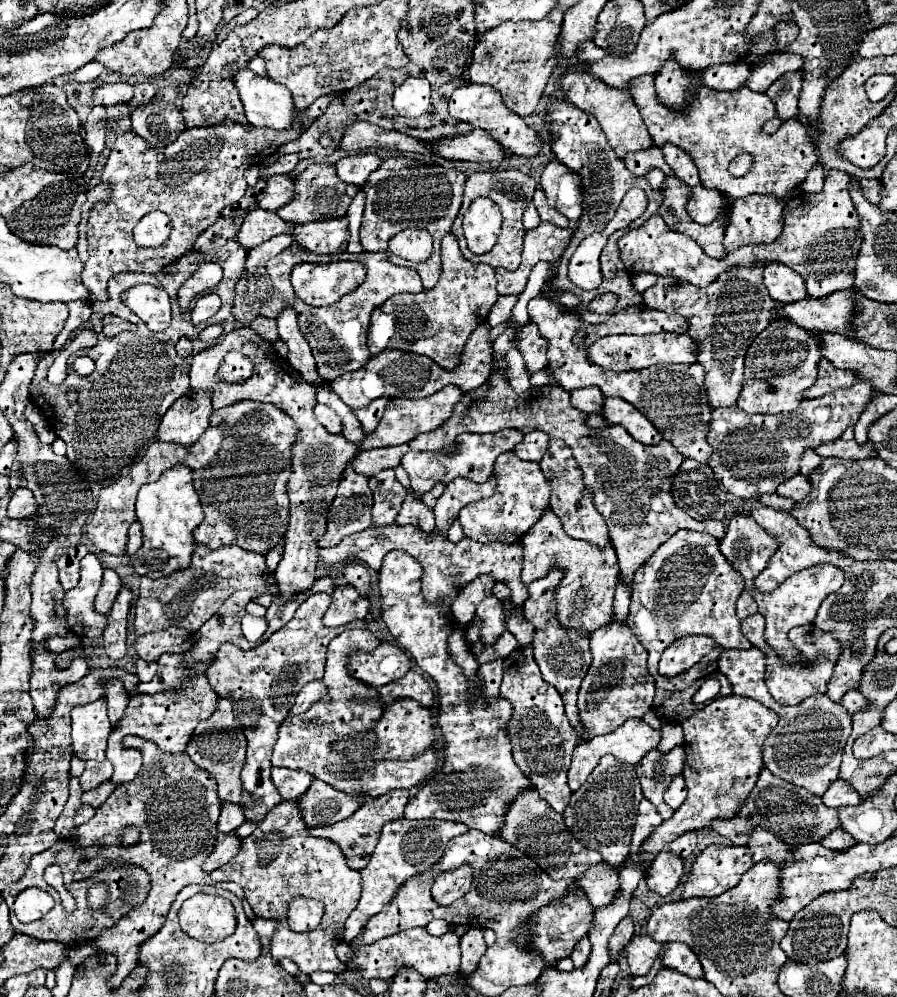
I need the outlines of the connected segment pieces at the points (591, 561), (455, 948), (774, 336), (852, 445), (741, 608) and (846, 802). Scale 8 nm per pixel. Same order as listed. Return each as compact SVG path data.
M546 508L544 516L532 526L524 536L524 570L522 580L524 584L530 584L556 564L564 570L564 578L560 586L556 588L556 606L558 606L558 620L564 624L564 620L572 620L572 612L580 612L580 628L584 632L594 632L596 628L604 626L612 618L612 600L614 590L618 582L618 560L614 548L608 544L608 548L592 548L592 544L570 538L562 522L556 514Z
M412 928L398 932L394 936L386 936L370 946L358 946L352 948L346 942L342 942L336 948L336 956L348 964L352 962L354 968L362 974L362 978L380 978L380 980L390 980L402 966L412 966L416 968L422 976L428 978L438 978L442 974L456 974L460 966L460 936L450 928L444 936L430 936L426 928Z
M772 320L770 326L760 332L746 352L744 386L738 398L738 406L748 414L780 414L792 412L800 404L800 396L808 390L818 372L820 348L816 348L816 336L788 320Z
M842 438L840 440L834 440L834 442L828 442L828 444L822 444L814 452L818 456L822 456L822 458L836 456L836 458L848 458L848 460L860 460L860 458L874 456L874 448L872 448L870 442L864 444L864 448L858 448L858 444L854 440L844 442Z
M742 592L740 600L738 600L738 604L736 604L736 614L738 614L738 618L740 618L740 620L746 620L748 616L752 616L752 614L756 614L756 612L758 612L758 606L756 606L752 594L750 594L750 592Z
M836 780L828 790L826 790L826 794L822 796L822 800L824 800L824 804L828 806L828 808L840 808L840 806L856 806L856 804L860 804L860 794L854 790L854 788L850 788L844 780Z

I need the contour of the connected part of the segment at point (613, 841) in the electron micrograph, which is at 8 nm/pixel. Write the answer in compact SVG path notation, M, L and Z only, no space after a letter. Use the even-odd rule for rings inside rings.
M612 754L602 756L600 764L592 770L586 784L572 794L568 808L564 810L564 822L568 830L586 848L594 848L604 856L604 862L616 866L626 860L632 844L632 828L636 820L636 808L642 800L636 768L618 760Z

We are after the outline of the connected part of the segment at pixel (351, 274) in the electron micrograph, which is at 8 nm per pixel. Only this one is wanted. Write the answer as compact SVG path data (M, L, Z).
M360 262L298 264L292 272L292 286L300 300L310 306L328 306L364 282Z

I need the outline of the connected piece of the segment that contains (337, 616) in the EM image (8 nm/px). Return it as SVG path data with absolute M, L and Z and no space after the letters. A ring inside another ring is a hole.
M340 586L332 594L332 604L324 614L324 626L336 628L344 626L348 622L354 622L358 618L364 618L372 610L370 600L362 598L356 588L352 586Z

